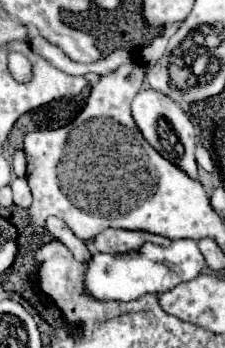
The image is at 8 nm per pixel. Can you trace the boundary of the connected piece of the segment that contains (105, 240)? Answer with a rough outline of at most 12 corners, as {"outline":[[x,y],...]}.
{"outline":[[107,228],[91,246],[97,252],[121,254],[143,242],[167,246],[165,236],[143,230]]}

